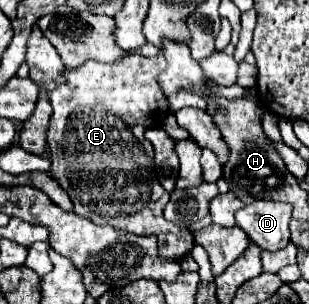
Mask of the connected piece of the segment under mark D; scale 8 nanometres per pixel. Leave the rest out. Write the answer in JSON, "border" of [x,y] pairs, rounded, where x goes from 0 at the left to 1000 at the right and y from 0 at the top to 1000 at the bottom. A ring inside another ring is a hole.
{"border":[[[822,658],[816,671],[764,697],[764,737],[828,809],[854,822],[913,822],[939,796],[939,711],[939,671],[887,658]]]}

